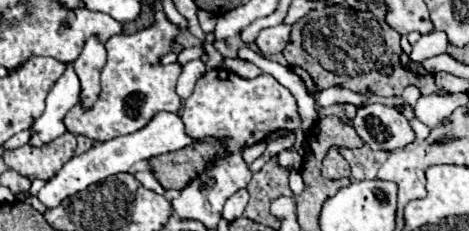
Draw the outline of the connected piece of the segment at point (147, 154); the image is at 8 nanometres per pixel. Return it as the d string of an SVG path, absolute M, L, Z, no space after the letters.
M160 112L142 130L138 130L134 134L126 134L126 136L114 138L114 140L108 140L108 142L100 142L94 148L90 148L88 152L84 152L84 154L74 156L72 160L68 160L64 164L64 168L52 180L48 180L46 186L38 192L38 200L46 208L54 208L64 198L68 198L68 196L72 196L72 194L76 194L80 190L86 190L90 184L96 184L96 182L112 176L112 174L118 174L118 172L128 172L140 160L148 160L148 158L154 158L154 156L166 154L166 152L174 152L174 150L186 148L186 146L190 146L194 142L198 142L198 140L190 138L184 132L184 124L178 118L178 114Z

